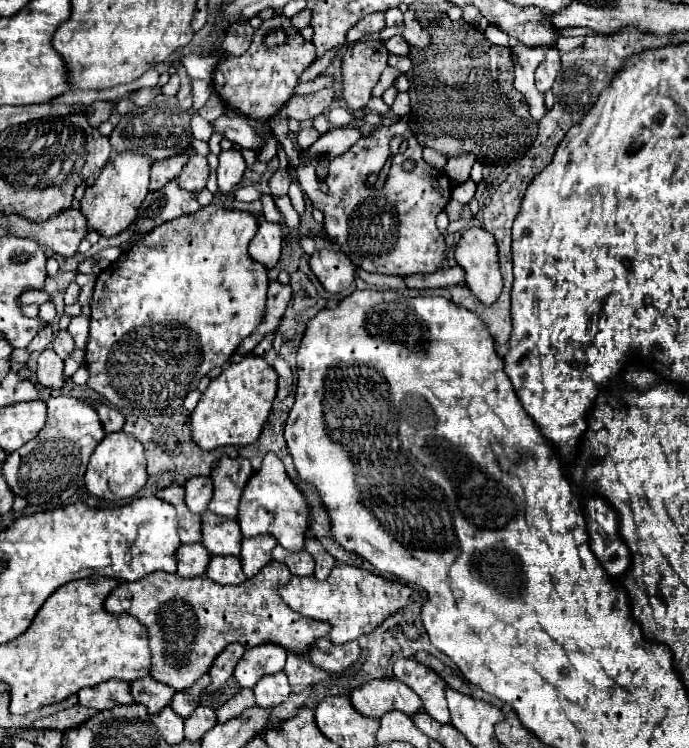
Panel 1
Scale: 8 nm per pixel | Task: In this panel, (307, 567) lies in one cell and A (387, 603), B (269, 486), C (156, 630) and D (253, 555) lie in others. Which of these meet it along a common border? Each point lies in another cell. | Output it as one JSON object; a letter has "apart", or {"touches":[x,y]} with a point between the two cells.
{"A":{"touches":[303,576]},"B":{"touches":[289,549]},"C":{"touches":[284,564]},"D":{"touches":[272,551]}}

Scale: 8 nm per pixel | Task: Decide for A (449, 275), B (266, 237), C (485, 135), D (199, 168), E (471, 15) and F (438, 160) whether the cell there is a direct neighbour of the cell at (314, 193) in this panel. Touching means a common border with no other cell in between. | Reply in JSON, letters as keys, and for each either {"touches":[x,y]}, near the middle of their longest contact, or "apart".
{"A":{"touches":[423,272]},"B":"apart","C":{"touches":[413,132]},"D":"apart","E":"apart","F":{"touches":[428,163]}}

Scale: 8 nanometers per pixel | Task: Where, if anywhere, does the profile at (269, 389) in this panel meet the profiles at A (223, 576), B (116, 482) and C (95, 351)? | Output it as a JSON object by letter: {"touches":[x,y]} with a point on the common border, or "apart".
{"A":"apart","B":"apart","C":{"touches":[194,441]}}

